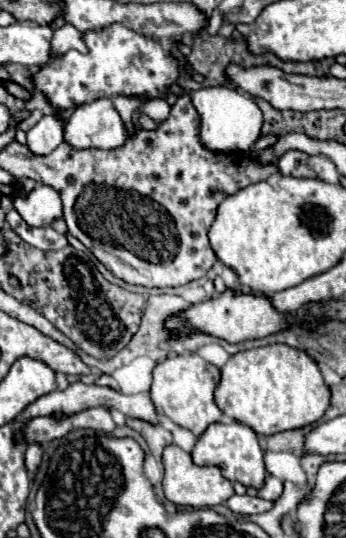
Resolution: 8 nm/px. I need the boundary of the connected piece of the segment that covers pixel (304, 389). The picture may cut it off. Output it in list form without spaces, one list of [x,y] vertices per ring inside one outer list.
[[[268,344],[236,352],[220,372],[222,378],[214,390],[216,406],[226,416],[264,436],[312,424],[322,418],[330,404],[330,388],[316,362],[304,350],[288,344]]]

